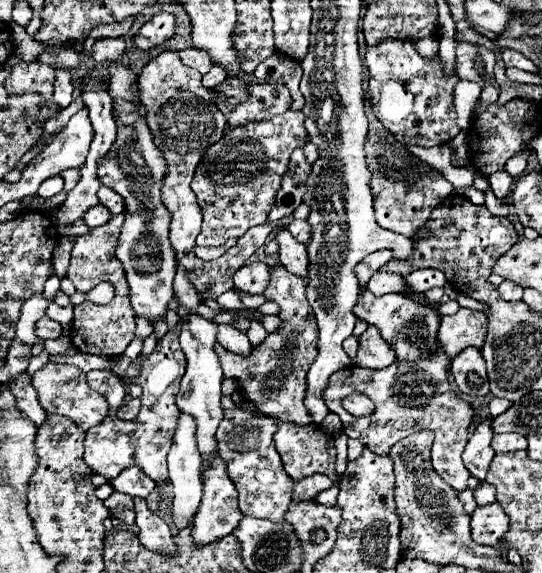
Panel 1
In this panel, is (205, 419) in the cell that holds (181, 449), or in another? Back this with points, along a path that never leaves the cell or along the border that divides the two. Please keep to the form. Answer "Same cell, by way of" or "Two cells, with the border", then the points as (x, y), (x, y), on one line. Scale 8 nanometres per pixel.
Two cells, with the border (181, 413), (187, 413), (193, 417), (193, 420), (196, 420), (195, 438), (197, 452), (200, 452), (201, 457), (201, 470), (203, 470)

